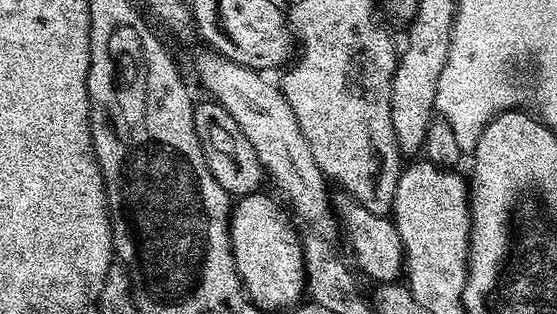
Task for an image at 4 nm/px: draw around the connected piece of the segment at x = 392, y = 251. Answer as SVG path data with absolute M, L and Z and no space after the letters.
M346 192L334 195L333 209L341 238L343 234L348 248L351 249L350 261L354 269L360 275L363 273L365 277L372 278L372 283L375 284L396 281L403 274L403 245L394 221L382 214L369 212L369 208L365 208Z

